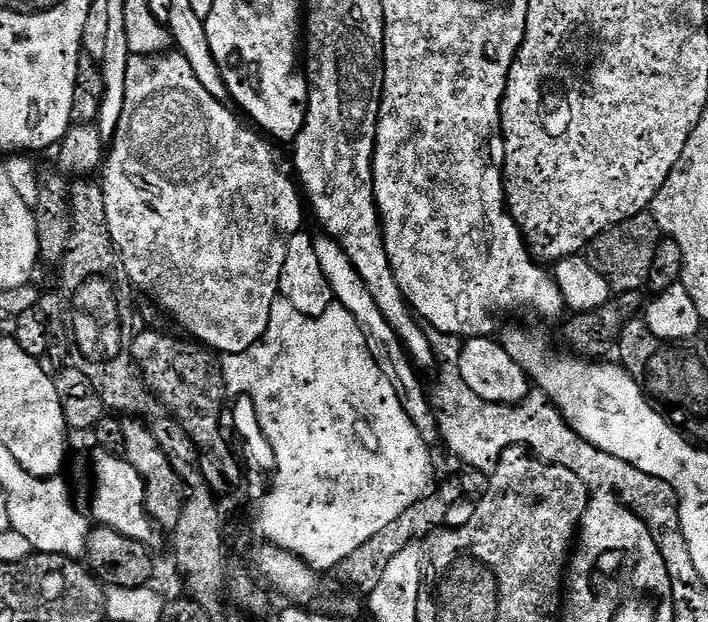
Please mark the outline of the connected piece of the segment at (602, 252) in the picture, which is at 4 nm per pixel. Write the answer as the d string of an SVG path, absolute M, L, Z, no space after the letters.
M645 210L637 216L610 226L605 232L594 237L588 243L586 255L594 270L598 270L602 278L606 278L613 293L634 292L647 285L650 266L654 263L654 250L658 250L658 242L661 239L658 222L652 217L651 211Z

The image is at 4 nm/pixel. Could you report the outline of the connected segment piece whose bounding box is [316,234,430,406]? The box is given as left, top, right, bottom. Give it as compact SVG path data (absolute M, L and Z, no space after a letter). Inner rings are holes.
M327 234L321 235L321 237L316 240L316 253L318 262L322 262L322 274L326 274L326 282L330 286L335 303L339 307L348 308L354 322L358 322L358 326L366 338L366 346L370 350L370 354L392 381L394 390L400 396L401 404L413 406L412 404L426 403L427 405L430 400L429 393L427 391L424 393L424 388L420 385L419 378L416 377L417 369L408 353L404 351L404 345L396 339L396 332L390 326L390 322L386 322L382 310L378 310L378 302L374 302L366 282L358 274L358 270L354 270L350 258L344 253L340 243Z

